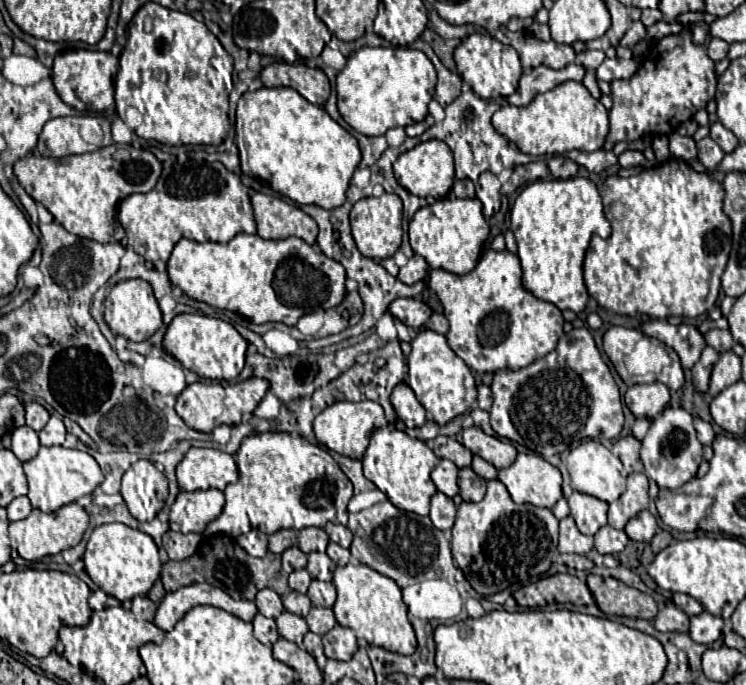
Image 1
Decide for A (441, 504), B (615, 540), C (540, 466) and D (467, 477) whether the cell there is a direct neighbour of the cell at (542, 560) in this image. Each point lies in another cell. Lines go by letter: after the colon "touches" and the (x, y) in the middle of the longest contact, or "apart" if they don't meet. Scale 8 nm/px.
A: touches (454, 519)
B: apart
C: touches (517, 502)
D: touches (482, 497)

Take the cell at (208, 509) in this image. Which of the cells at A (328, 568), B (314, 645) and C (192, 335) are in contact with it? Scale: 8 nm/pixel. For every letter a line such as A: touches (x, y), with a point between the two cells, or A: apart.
A: apart
B: apart
C: apart

